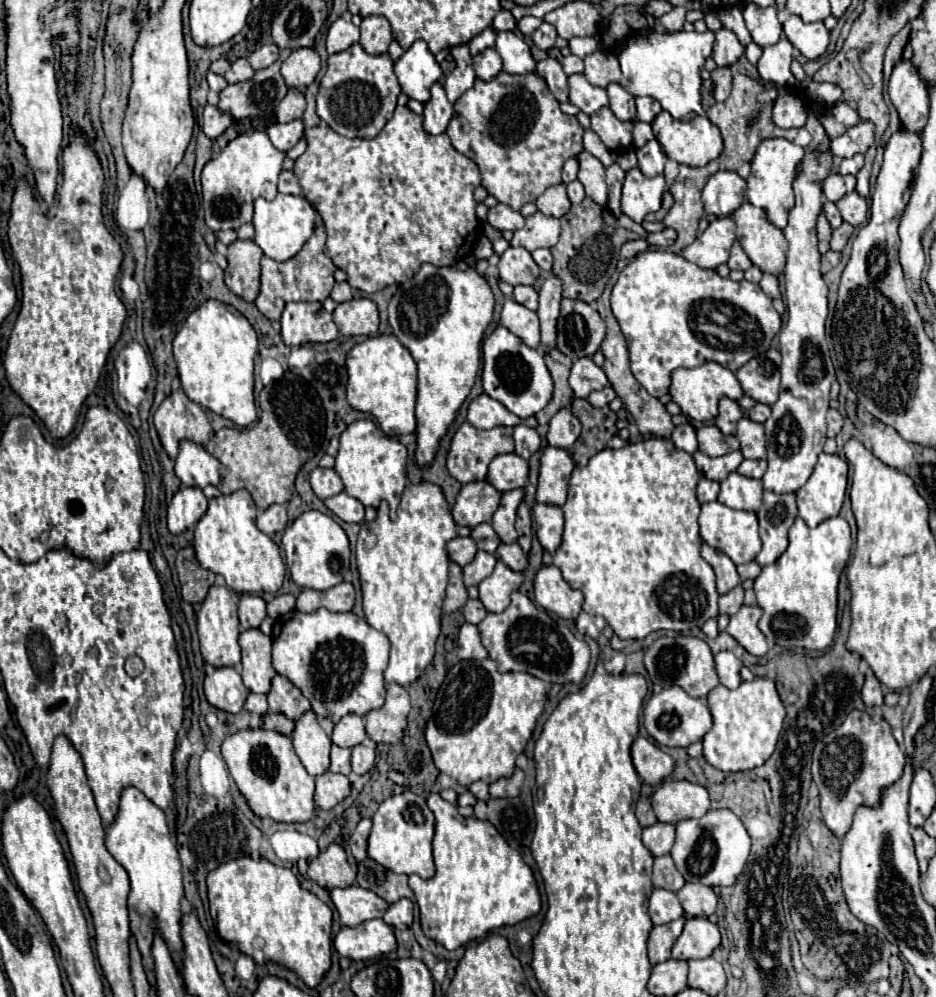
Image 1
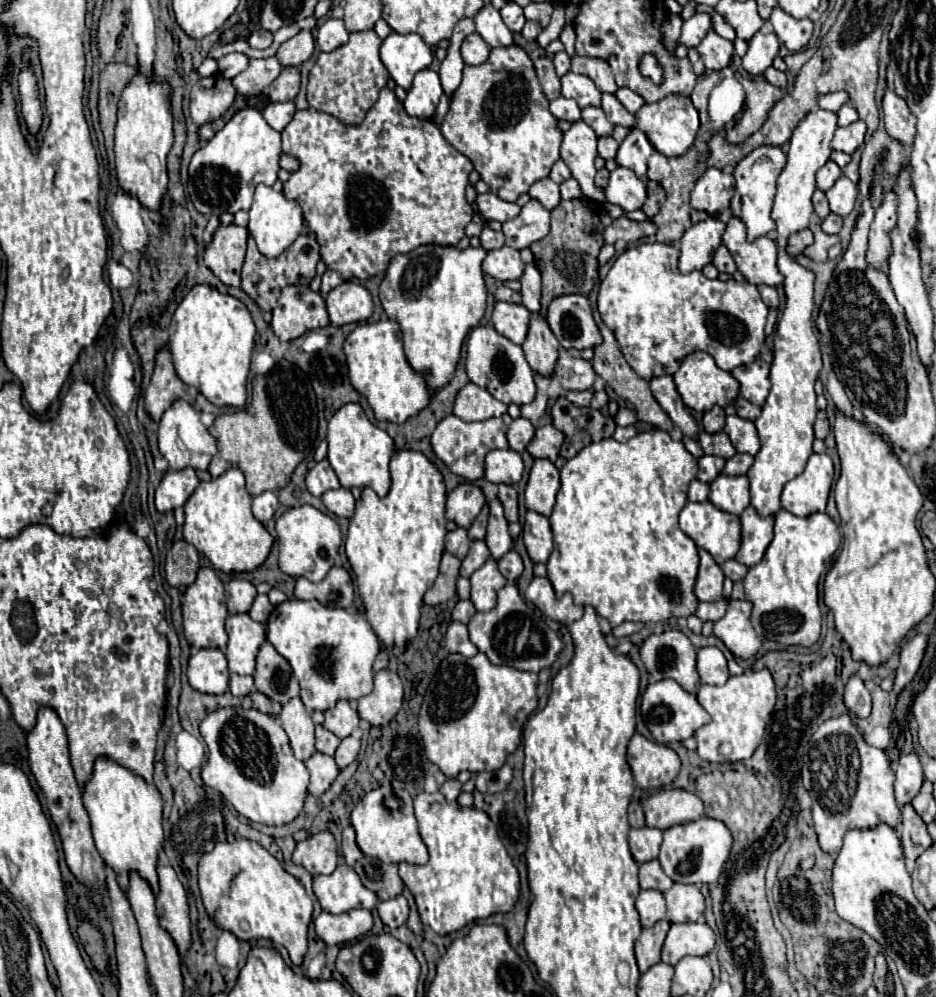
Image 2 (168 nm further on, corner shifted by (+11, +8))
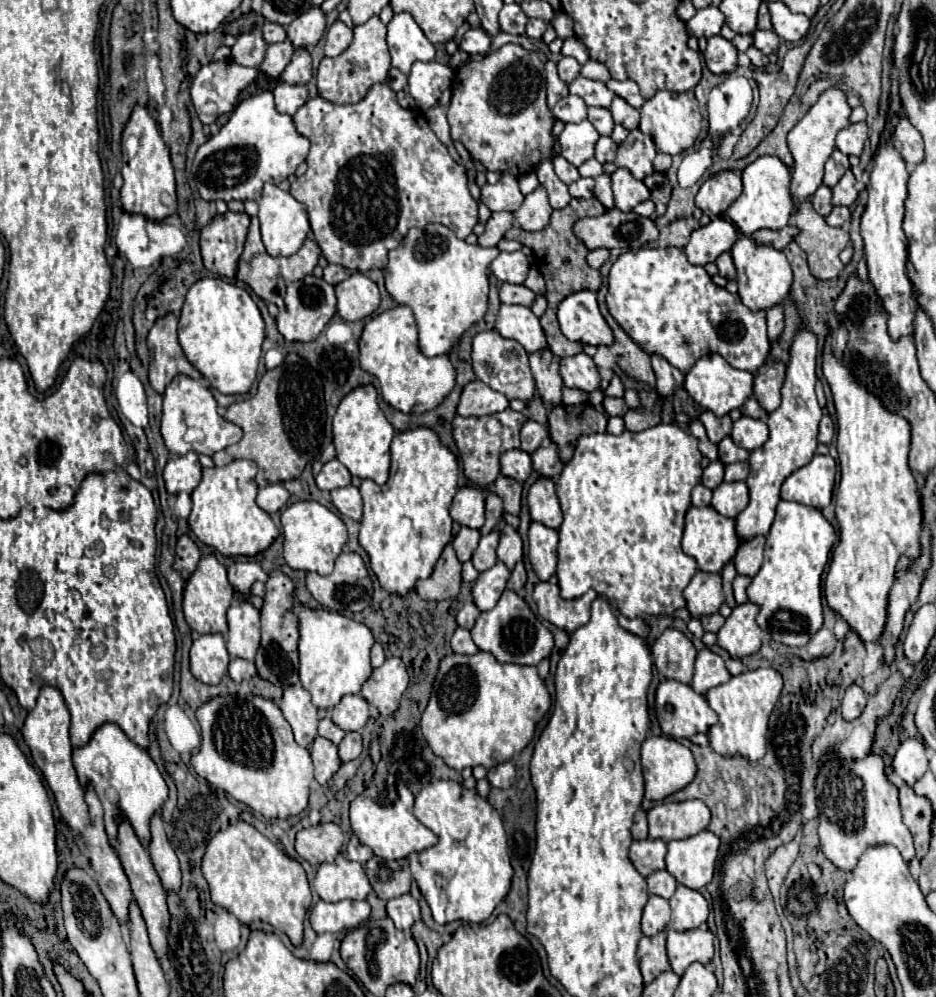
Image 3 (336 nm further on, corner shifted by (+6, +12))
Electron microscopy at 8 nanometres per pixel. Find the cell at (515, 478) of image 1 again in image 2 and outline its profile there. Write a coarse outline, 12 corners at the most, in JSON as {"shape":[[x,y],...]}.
{"shape":[[512,449],[486,455],[490,483],[516,485],[522,479],[522,457]]}

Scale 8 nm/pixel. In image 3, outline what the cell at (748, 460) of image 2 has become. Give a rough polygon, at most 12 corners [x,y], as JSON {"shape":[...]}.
{"shape":[[749,461],[725,467],[725,481],[745,481]]}

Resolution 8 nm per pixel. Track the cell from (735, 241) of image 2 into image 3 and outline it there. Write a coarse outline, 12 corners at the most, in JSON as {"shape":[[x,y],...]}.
{"shape":[[739,235],[731,255],[749,309],[783,303],[793,273],[783,251]]}

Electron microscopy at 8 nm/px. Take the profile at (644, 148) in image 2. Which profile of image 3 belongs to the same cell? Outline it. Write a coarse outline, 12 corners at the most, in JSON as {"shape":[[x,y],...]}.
{"shape":[[639,129],[619,145],[615,165],[635,179],[653,173],[657,151]]}

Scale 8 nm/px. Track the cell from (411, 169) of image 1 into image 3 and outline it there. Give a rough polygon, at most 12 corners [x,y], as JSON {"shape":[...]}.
{"shape":[[387,83],[309,99],[291,195],[325,259],[383,269],[411,227],[465,239],[467,169]]}

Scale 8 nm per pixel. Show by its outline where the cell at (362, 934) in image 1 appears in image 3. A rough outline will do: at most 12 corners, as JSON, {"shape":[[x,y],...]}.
{"shape":[[319,901],[309,921],[317,933],[357,929],[367,901]]}

